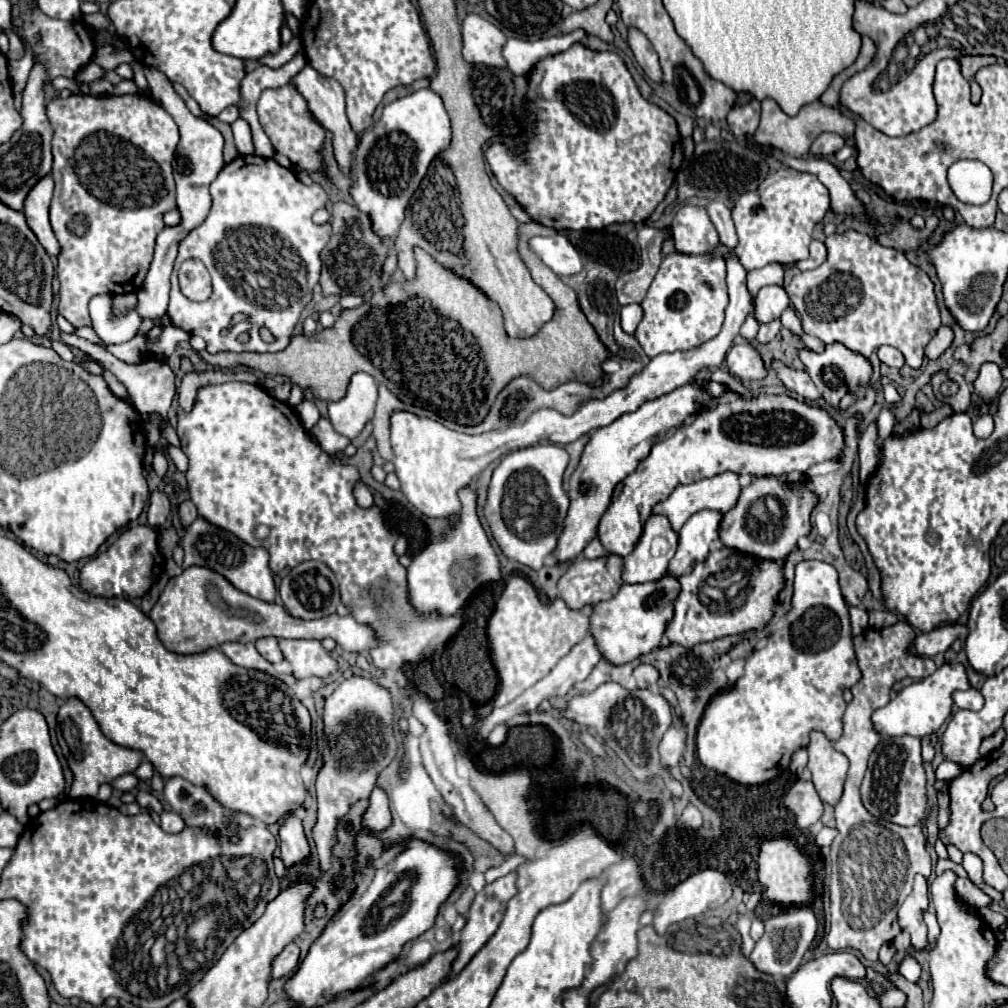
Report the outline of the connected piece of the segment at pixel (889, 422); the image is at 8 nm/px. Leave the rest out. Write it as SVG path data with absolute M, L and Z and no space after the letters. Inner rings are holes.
M884 407L882 413L878 415L876 419L878 423L878 439L876 439L876 445L878 445L878 463L882 463L884 459L884 451L882 451L882 443L892 435L892 427L894 427L894 415Z

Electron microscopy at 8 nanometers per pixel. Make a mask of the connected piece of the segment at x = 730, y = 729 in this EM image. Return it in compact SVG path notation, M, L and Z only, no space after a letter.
M802 561L796 565L792 609L786 619L788 623L774 631L768 643L748 657L744 675L736 681L736 685L710 701L698 727L696 753L702 765L744 785L760 785L786 769L790 757L808 745L808 733L814 729L822 731L830 741L838 741L846 709L842 693L862 679L852 643L848 605L842 597L838 573L832 565L824 561Z

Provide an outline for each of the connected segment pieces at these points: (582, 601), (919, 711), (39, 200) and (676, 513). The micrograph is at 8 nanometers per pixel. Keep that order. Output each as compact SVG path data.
M608 553L600 559L578 557L558 581L560 597L566 601L566 605L570 609L582 609L584 605L596 605L598 601L610 599L612 595L616 595L616 591L624 583L622 581L622 569L624 569L624 559L620 555L614 555L614 553Z
M944 663L936 673L932 673L926 679L920 679L908 687L904 687L896 699L892 699L886 707L880 707L874 715L874 727L882 735L900 737L900 735L914 735L914 737L926 737L932 731L938 731L942 723L952 713L952 693L956 689L968 689L968 675L962 663Z
M50 175L40 179L40 183L36 183L36 187L32 187L32 191L28 193L28 199L24 201L24 215L26 215L28 227L34 231L34 235L38 237L42 247L48 251L48 255L56 257L60 253L60 245L58 245L58 241L52 233L52 227L50 227L50 221L48 221L52 189L54 189L54 181Z
M726 471L726 473L720 473L720 475L714 475L714 477L708 477L708 479L700 479L696 483L690 483L690 485L680 485L672 491L672 495L658 503L652 511L654 513L662 513L670 519L672 527L676 531L680 531L680 527L688 521L690 515L694 515L696 511L702 511L702 509L716 509L720 513L726 513L730 511L736 501L738 501L738 495L740 495L740 475L736 475L734 471Z

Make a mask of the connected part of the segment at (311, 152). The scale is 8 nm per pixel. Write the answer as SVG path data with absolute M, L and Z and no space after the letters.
M292 85L262 91L262 95L256 103L256 111L258 111L260 125L266 131L268 139L276 151L284 153L296 167L302 167L308 171L322 167L318 149L322 147L322 141L324 141L324 129L314 119L310 119L304 97Z

